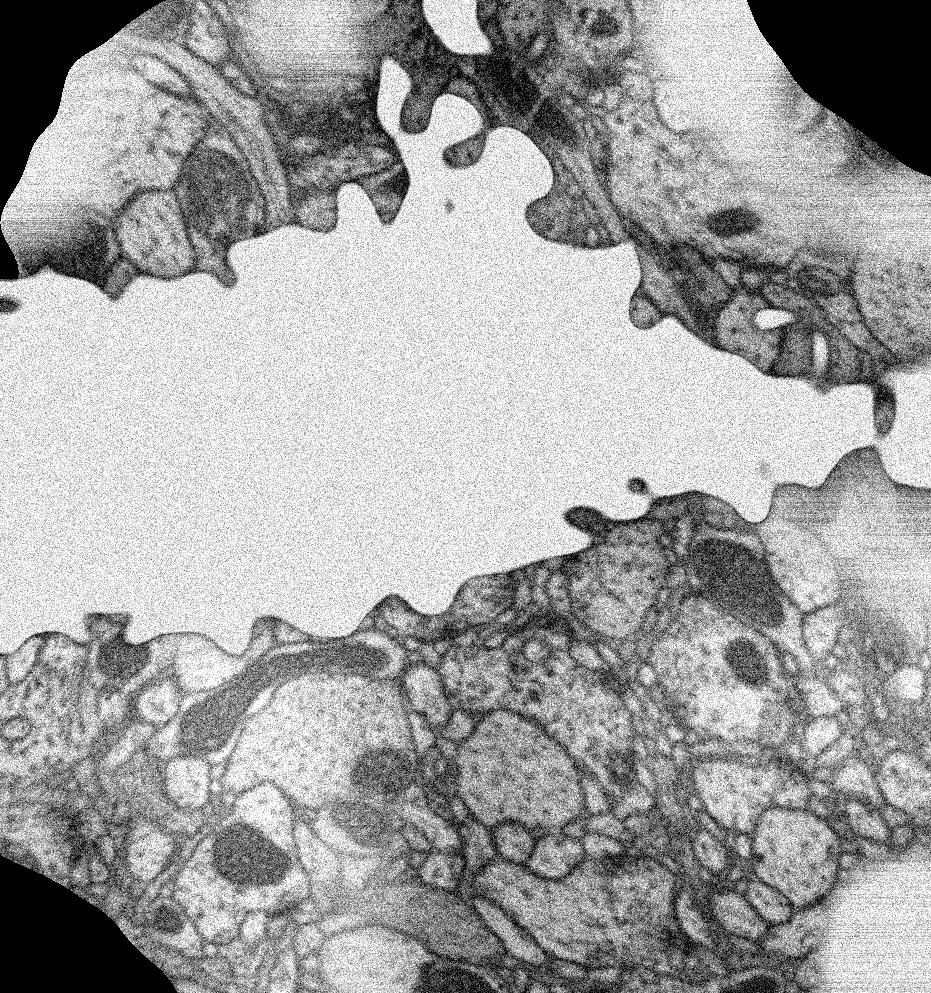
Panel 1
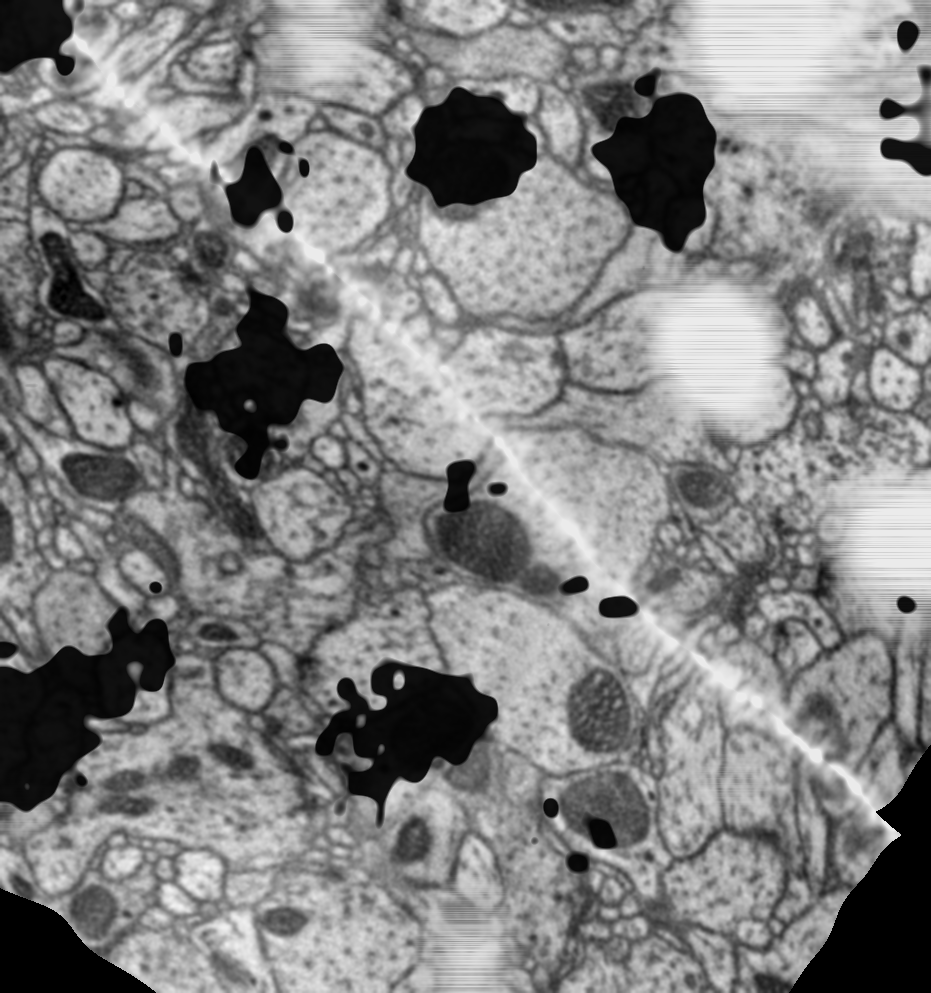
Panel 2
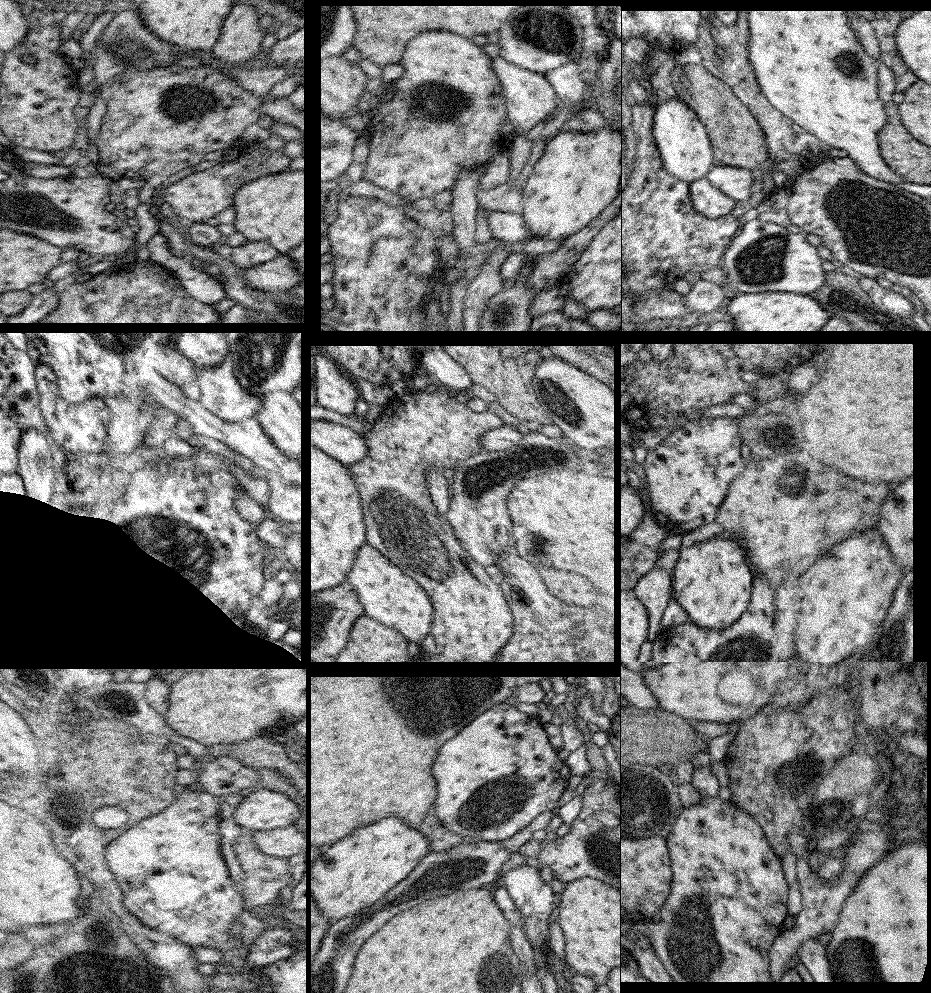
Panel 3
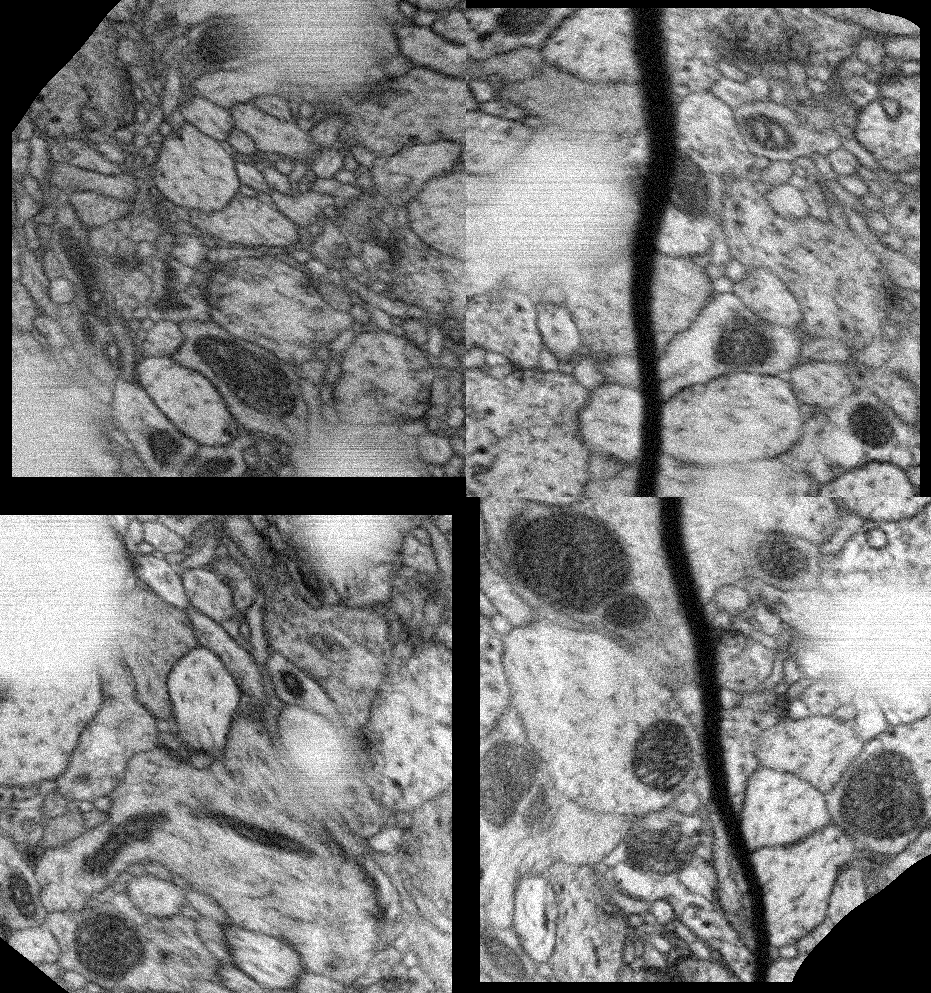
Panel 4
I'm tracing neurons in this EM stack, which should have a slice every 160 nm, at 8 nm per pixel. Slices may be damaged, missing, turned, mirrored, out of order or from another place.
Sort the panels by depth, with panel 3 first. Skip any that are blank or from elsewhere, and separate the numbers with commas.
3, 1, 4, 2

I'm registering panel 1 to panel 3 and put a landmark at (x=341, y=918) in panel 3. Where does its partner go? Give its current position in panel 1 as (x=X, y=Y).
(x=270, y=655)

